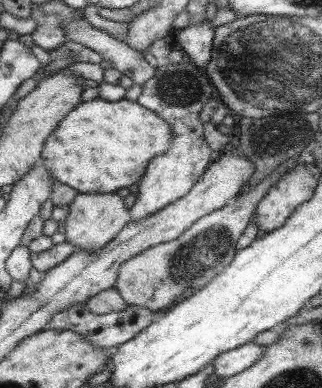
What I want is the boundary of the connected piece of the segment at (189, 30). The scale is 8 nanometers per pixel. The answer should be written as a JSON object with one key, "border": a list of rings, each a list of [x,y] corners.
{"border":[[[205,20],[196,25],[186,25],[181,29],[173,45],[181,49],[198,67],[204,68],[210,61],[214,36],[215,28]]]}

